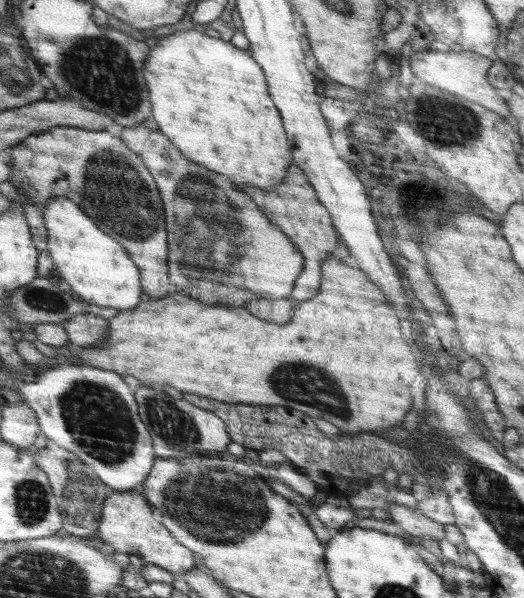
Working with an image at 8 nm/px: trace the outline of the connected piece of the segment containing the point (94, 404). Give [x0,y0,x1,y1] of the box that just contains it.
[20,365,156,490]

